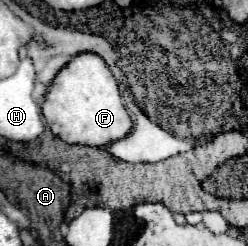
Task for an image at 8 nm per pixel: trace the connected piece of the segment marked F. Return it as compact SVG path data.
M96 54L74 56L48 86L42 102L42 116L54 136L66 144L104 146L124 138L132 130L130 116L122 104L118 84L106 62Z

